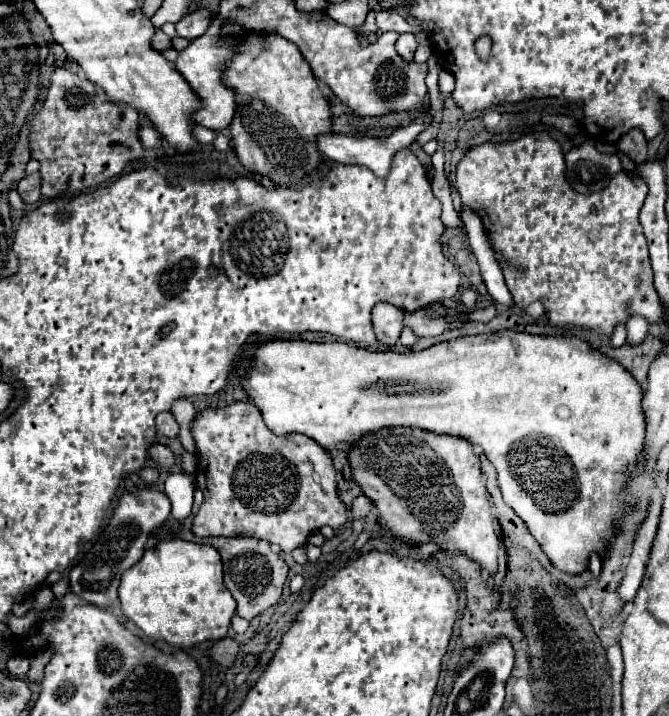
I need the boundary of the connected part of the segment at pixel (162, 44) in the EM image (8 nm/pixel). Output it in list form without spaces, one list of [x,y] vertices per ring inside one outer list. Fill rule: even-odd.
[[[156,30],[154,38],[152,38],[152,48],[158,52],[166,52],[170,48],[170,38],[162,30]]]

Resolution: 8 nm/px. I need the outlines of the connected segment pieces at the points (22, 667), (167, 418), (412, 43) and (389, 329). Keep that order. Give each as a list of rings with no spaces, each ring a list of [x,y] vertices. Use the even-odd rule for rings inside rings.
[[[12,656],[8,662],[6,662],[6,670],[12,674],[12,676],[16,676],[16,678],[22,678],[22,676],[26,676],[26,672],[28,672],[28,658],[22,658],[22,656]]]
[[[160,412],[156,416],[156,430],[164,434],[166,438],[176,438],[178,436],[178,422],[170,412]]]
[[[400,34],[398,42],[396,42],[396,52],[404,58],[404,62],[412,62],[416,46],[418,46],[418,42],[416,42],[414,34]]]
[[[378,304],[372,310],[372,326],[374,334],[378,336],[378,342],[386,346],[394,346],[400,338],[400,332],[404,328],[404,312],[390,306],[390,304]]]

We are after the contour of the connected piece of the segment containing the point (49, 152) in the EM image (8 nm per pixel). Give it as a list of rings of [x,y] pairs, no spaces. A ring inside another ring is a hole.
[[[58,68],[50,76],[50,84],[44,94],[40,112],[34,116],[30,128],[30,150],[32,158],[40,162],[42,174],[42,194],[46,198],[56,198],[64,192],[84,192],[92,186],[104,184],[124,172],[124,168],[142,156],[142,144],[138,140],[138,112],[128,104],[112,102],[106,92],[92,84],[90,80]]]

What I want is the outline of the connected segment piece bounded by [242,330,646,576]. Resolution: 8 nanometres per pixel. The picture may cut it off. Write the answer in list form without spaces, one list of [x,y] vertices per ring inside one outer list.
[[[500,330],[494,334],[462,336],[456,340],[434,344],[422,352],[410,352],[410,354],[370,352],[344,342],[316,344],[316,342],[302,342],[302,340],[270,340],[268,344],[262,344],[254,352],[252,364],[246,370],[246,376],[242,378],[242,388],[246,390],[248,398],[252,398],[254,406],[262,412],[266,426],[274,434],[284,436],[284,434],[300,432],[316,440],[322,448],[334,448],[338,444],[356,442],[358,438],[362,438],[364,432],[380,430],[386,426],[414,426],[436,434],[458,434],[472,444],[480,444],[482,452],[488,456],[488,460],[494,464],[498,472],[498,482],[504,494],[504,502],[524,520],[530,534],[536,538],[536,542],[540,544],[542,552],[548,556],[552,566],[572,576],[588,570],[588,562],[592,554],[604,556],[608,552],[614,536],[620,532],[620,518],[628,514],[636,504],[626,490],[628,490],[630,474],[636,471],[638,456],[644,448],[646,416],[642,410],[642,396],[644,396],[642,388],[632,378],[632,374],[626,372],[626,368],[622,368],[618,362],[594,350],[588,342],[576,336],[532,336],[516,330]]]

